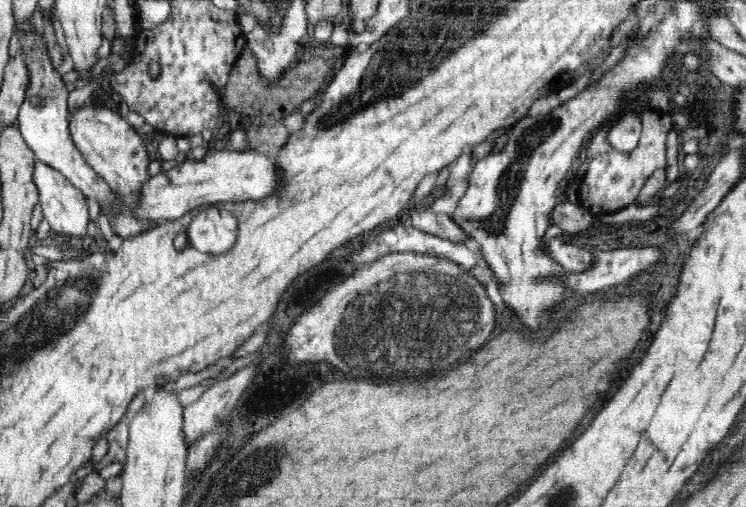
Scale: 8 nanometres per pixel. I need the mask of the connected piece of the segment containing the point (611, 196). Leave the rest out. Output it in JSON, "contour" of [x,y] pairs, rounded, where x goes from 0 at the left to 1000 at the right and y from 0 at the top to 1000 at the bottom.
{"contour":[[[871,211],[863,217],[853,213],[853,221],[857,225],[861,256],[858,282],[849,300],[830,300],[820,292],[812,274],[815,256],[828,241],[828,235],[818,239],[818,245],[812,243],[802,264],[796,264],[796,272],[788,284],[788,296],[786,296],[788,339],[779,359],[779,369],[775,371],[773,398],[776,406],[788,412],[791,420],[799,426],[842,406],[847,394],[853,393],[874,343],[885,331],[891,333],[894,327],[893,272],[895,260],[902,254],[899,231],[893,219],[887,223],[874,221]]]}

